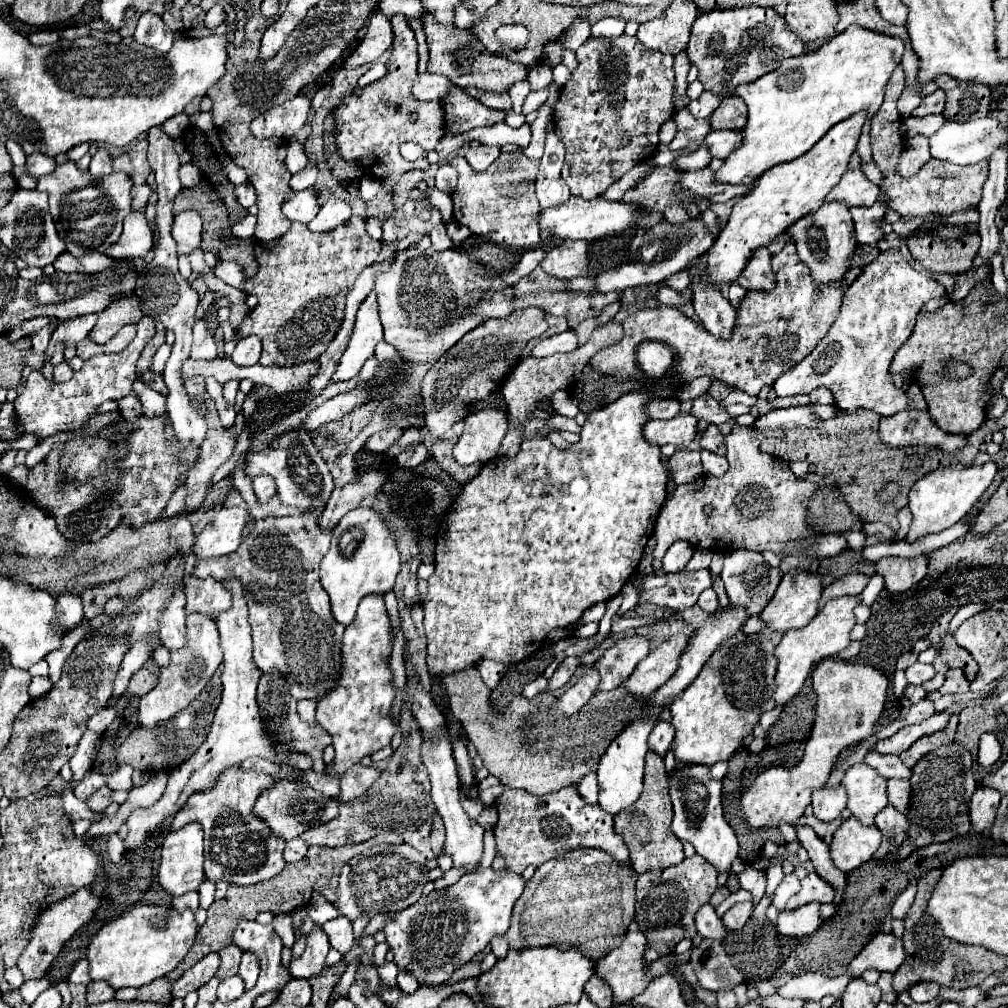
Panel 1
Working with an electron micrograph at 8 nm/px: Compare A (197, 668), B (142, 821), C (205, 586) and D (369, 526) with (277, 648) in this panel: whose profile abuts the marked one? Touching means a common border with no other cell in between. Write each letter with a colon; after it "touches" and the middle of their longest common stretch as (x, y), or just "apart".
A: apart
B: touches (248, 620)
C: touches (206, 577)
D: touches (323, 586)

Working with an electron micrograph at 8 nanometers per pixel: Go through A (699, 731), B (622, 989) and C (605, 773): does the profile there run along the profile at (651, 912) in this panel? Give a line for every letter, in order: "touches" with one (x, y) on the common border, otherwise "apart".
A: apart
B: touches (644, 936)
C: apart

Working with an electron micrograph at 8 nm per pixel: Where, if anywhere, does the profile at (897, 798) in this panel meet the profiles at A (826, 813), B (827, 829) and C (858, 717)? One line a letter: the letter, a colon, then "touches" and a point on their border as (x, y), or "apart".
A: apart
B: apart
C: apart

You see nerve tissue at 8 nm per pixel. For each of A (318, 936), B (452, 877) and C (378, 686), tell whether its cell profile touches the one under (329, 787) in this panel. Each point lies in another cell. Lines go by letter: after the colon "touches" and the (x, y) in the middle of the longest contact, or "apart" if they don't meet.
A: apart
B: apart
C: touches (331, 775)

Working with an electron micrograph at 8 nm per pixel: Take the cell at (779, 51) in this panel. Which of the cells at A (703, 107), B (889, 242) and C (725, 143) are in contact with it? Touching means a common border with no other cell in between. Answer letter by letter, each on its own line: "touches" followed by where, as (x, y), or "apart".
A: touches (715, 93)
B: apart
C: apart

